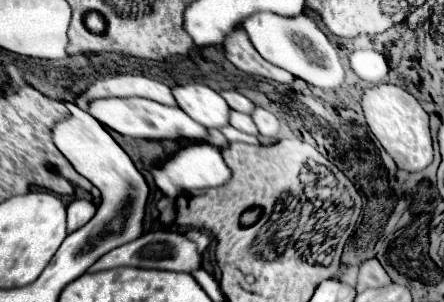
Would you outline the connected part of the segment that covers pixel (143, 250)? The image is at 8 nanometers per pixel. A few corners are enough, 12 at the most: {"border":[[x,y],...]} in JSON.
{"border":[[146,232],[98,258],[118,266],[192,272],[196,244],[178,232]]}

